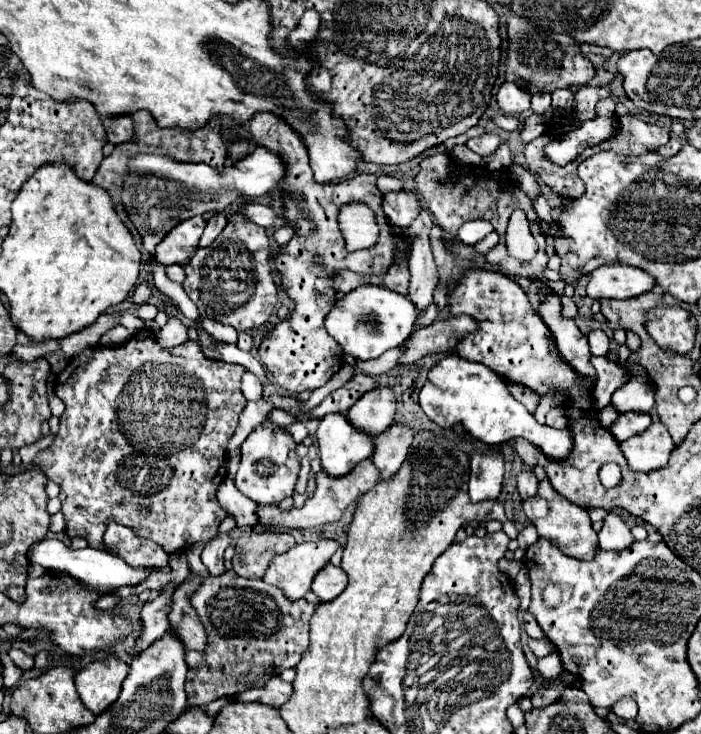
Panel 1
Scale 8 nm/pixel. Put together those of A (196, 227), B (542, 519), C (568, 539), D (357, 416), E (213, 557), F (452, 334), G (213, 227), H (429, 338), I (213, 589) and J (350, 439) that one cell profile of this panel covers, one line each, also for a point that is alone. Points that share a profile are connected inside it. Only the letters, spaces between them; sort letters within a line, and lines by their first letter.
A
B C
D
E
F H
G
I
J

